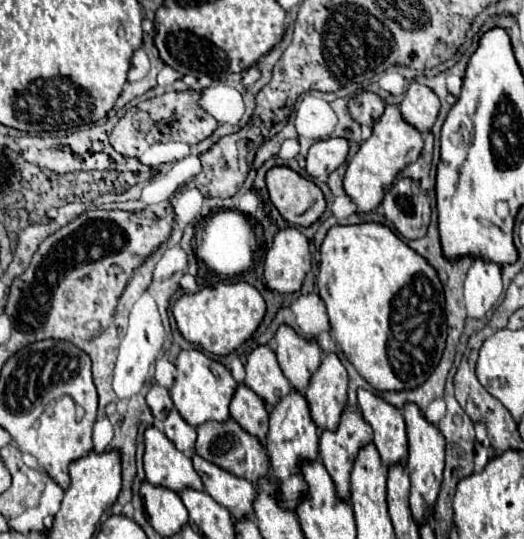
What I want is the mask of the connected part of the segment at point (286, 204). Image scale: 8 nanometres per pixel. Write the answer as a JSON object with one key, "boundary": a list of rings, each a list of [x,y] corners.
{"boundary":[[[285,165],[267,171],[267,189],[273,205],[295,227],[309,227],[325,211],[321,189]]]}

